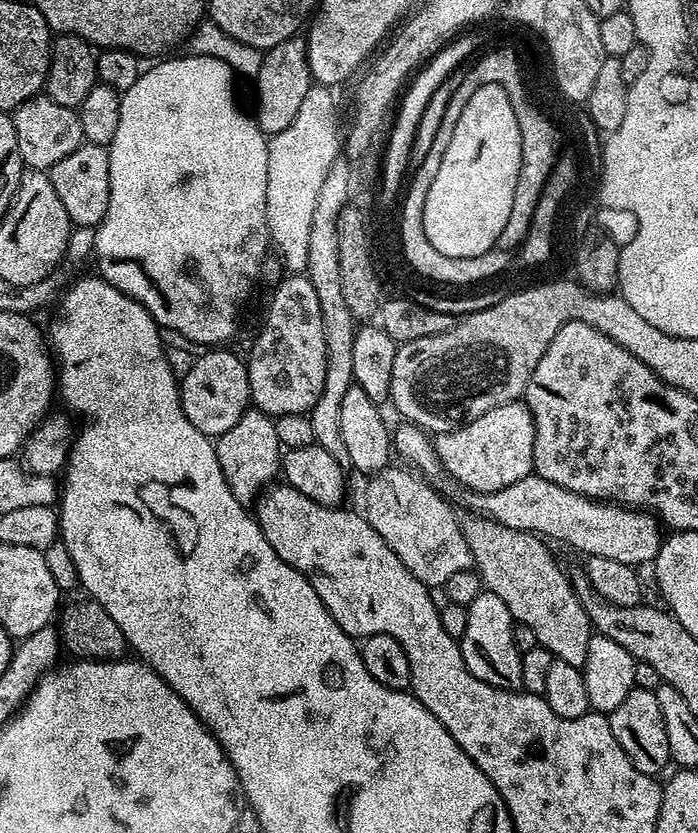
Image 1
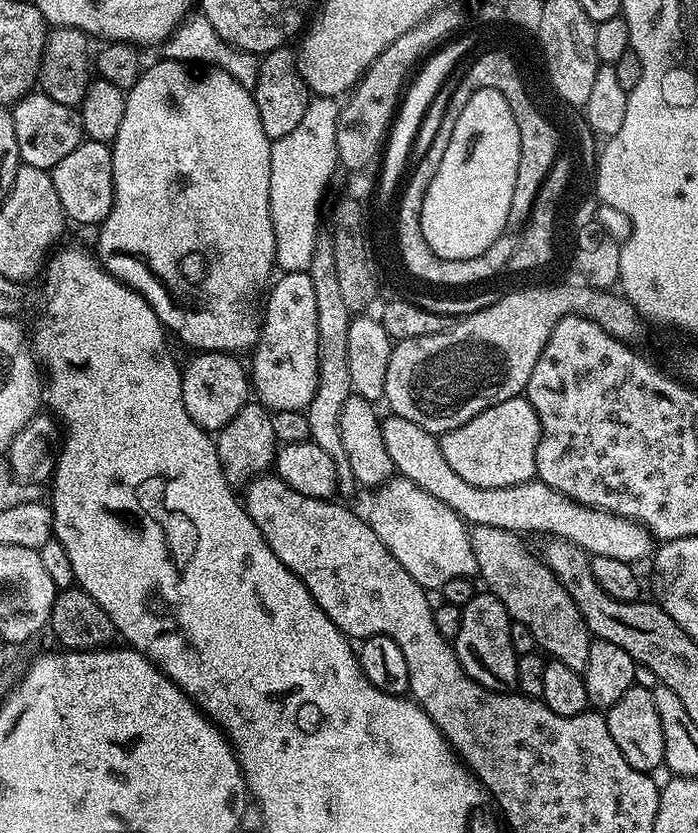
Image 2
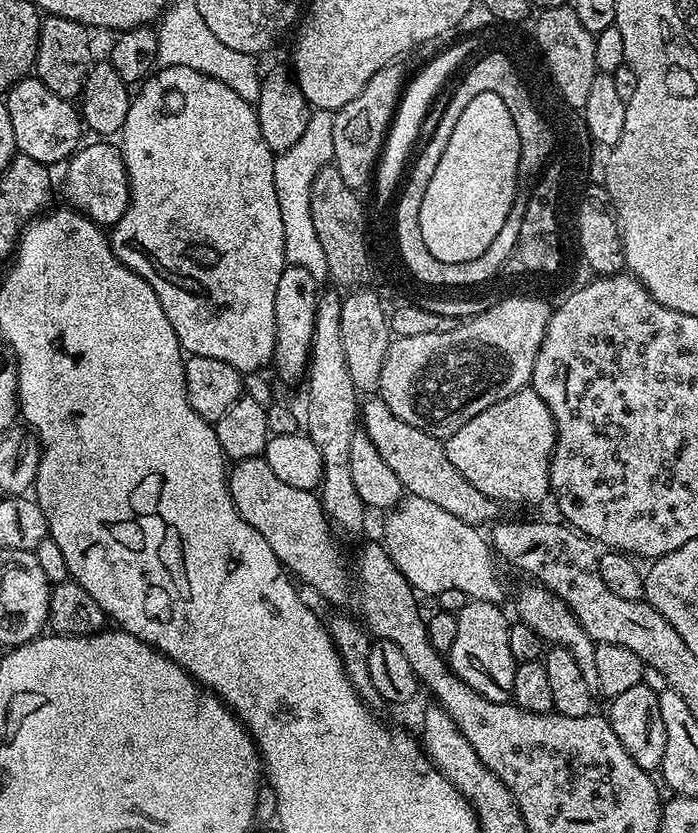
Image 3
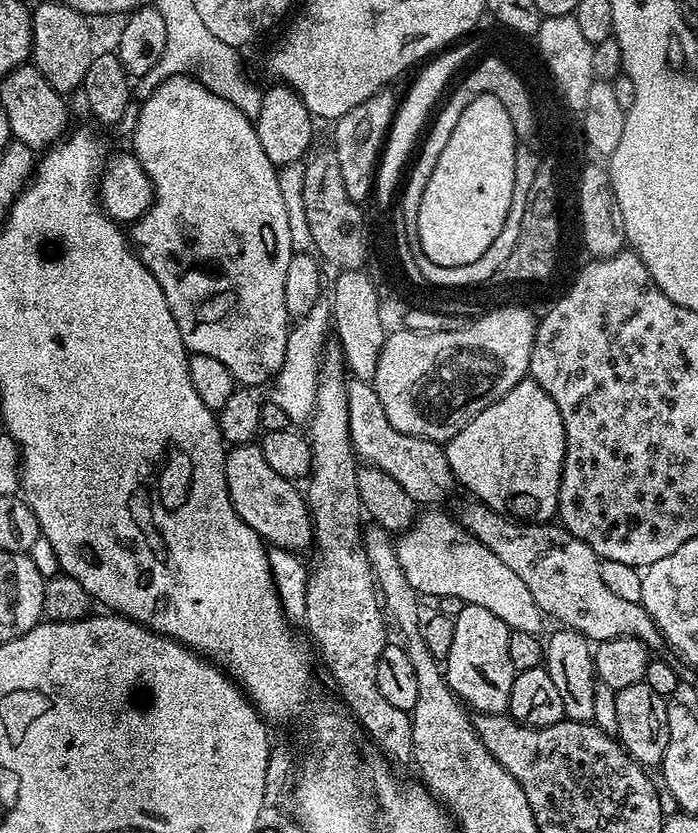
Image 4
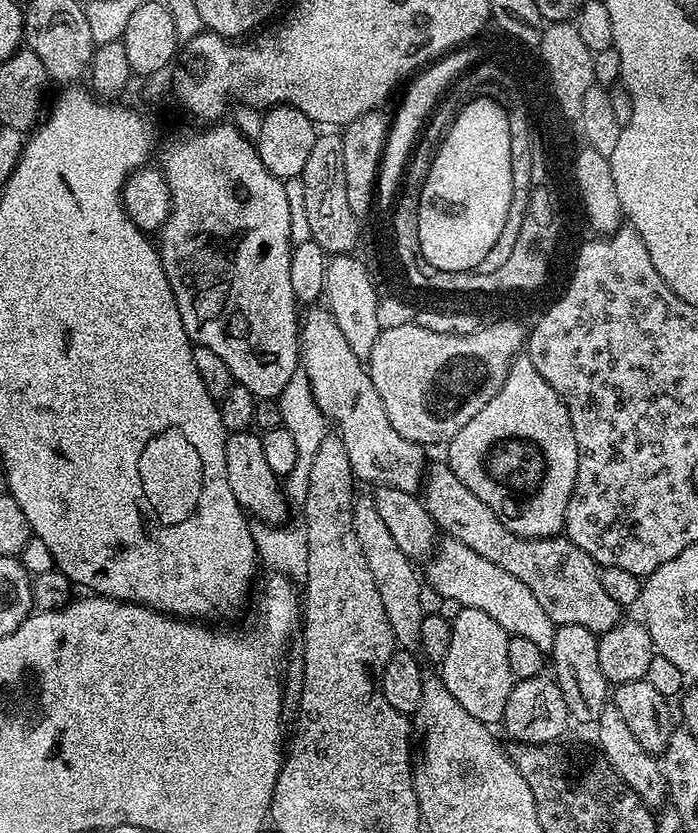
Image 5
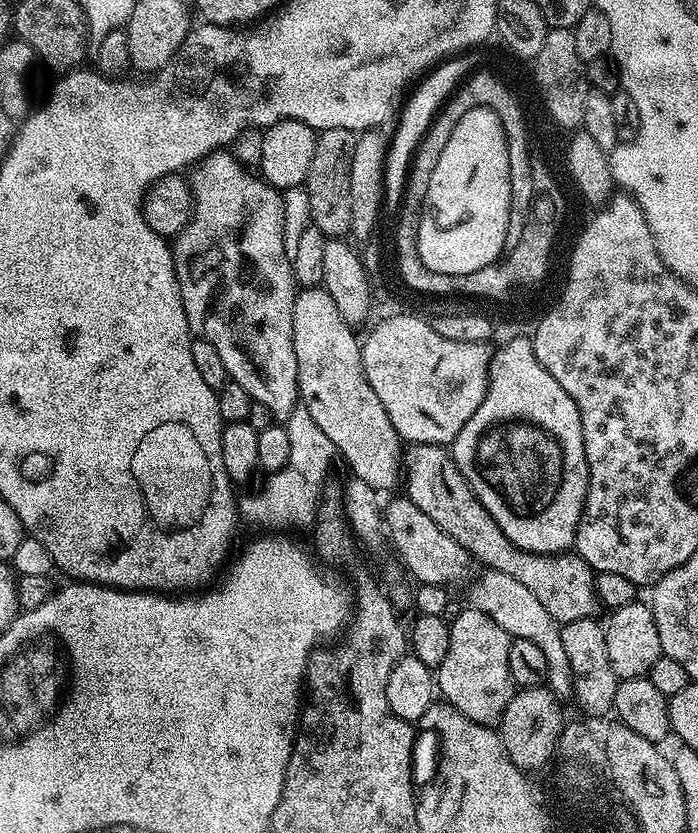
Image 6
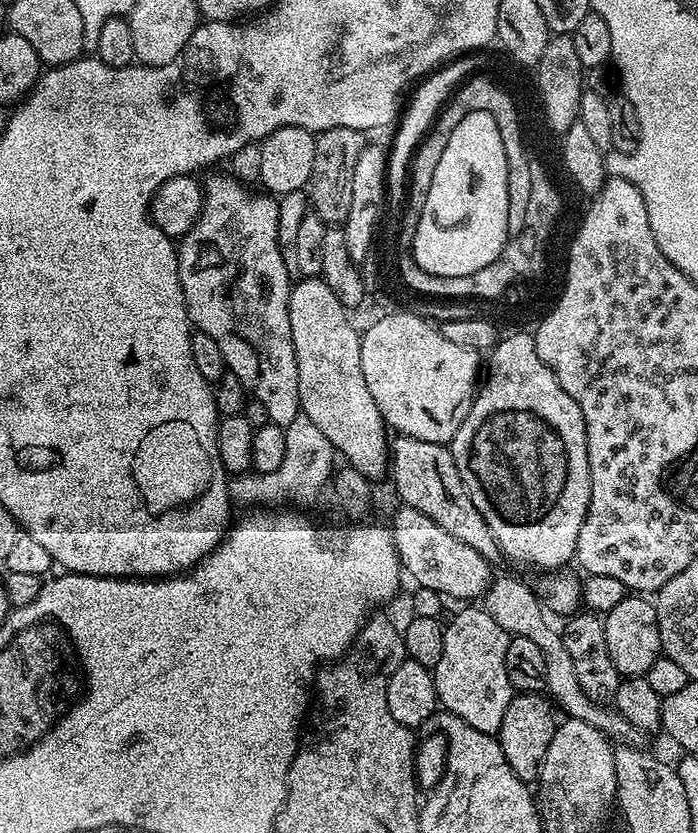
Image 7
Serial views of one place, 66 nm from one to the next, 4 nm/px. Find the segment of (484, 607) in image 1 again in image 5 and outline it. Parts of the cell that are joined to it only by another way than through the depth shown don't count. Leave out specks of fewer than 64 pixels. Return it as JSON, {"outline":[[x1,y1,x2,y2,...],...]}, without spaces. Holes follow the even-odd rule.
{"outline":[[462,608,452,622,450,650,443,664,439,665,438,675,444,679,446,690,463,708,478,718,478,722,496,726,503,721,506,710,506,698,514,683,510,674,510,662,506,659,508,632,490,614,473,608]]}

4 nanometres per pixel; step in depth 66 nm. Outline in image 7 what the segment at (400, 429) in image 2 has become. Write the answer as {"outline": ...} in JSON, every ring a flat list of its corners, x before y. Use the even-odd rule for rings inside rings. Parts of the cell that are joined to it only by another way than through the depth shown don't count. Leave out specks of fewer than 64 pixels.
{"outline":[[304,278,299,282,293,283,288,299,290,334,298,362,299,411,326,434,352,468,379,482,390,468,390,429,362,374,361,333,348,321,344,304,323,279]]}

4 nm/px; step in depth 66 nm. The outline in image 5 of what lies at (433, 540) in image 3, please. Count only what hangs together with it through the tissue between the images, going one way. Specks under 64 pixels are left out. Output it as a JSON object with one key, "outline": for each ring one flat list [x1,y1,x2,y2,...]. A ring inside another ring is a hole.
{"outline":[[441,539,438,548,441,548,441,552,437,551,427,561,429,564,426,584,437,592,440,600,454,598,461,603,462,608,482,610,490,614,490,618,494,618,498,626,507,630,509,636,530,638,530,642,538,645,538,650,546,654,551,653,557,625,552,623,546,610,542,610,542,605,538,603,538,598,530,594,530,590,523,582,518,582,514,574,506,574,502,566,494,566,494,562,482,558,482,554,474,554,470,546,460,544,454,539]]}

